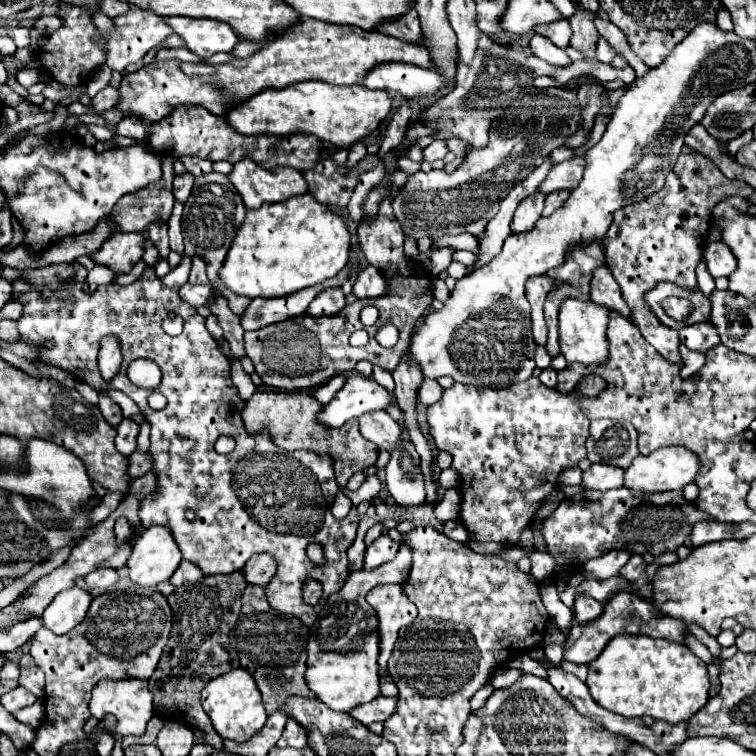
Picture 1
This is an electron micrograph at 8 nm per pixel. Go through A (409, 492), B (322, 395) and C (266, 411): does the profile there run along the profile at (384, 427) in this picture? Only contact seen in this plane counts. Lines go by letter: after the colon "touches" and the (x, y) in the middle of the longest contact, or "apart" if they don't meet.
A: touches (397, 443)
B: apart
C: touches (365, 437)

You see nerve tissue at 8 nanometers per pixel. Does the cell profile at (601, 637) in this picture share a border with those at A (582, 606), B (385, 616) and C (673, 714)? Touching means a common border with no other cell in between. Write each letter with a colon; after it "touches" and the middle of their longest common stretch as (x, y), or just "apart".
A: touches (592, 620)
B: apart
C: touches (636, 635)

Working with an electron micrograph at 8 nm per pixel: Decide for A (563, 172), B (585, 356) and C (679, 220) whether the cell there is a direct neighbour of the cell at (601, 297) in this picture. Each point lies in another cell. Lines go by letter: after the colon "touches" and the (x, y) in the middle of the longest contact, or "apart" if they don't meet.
A: apart
B: touches (600, 305)
C: touches (620, 290)

